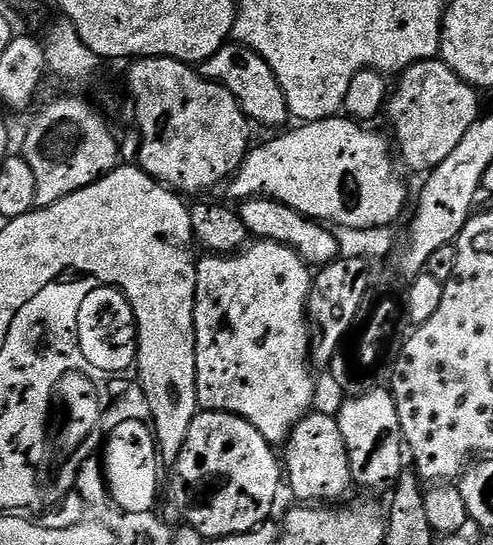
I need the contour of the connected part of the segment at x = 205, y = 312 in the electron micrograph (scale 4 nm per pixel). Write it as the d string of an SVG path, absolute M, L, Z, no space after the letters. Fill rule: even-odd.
M255 241L250 245L229 255L211 253L208 259L200 258L197 266L197 293L195 294L195 360L197 361L197 401L204 411L224 411L241 417L253 425L272 445L286 444L291 431L316 406L315 379L309 362L309 328L307 325L307 298L311 292L313 278L312 268L298 255L292 247L283 243Z

